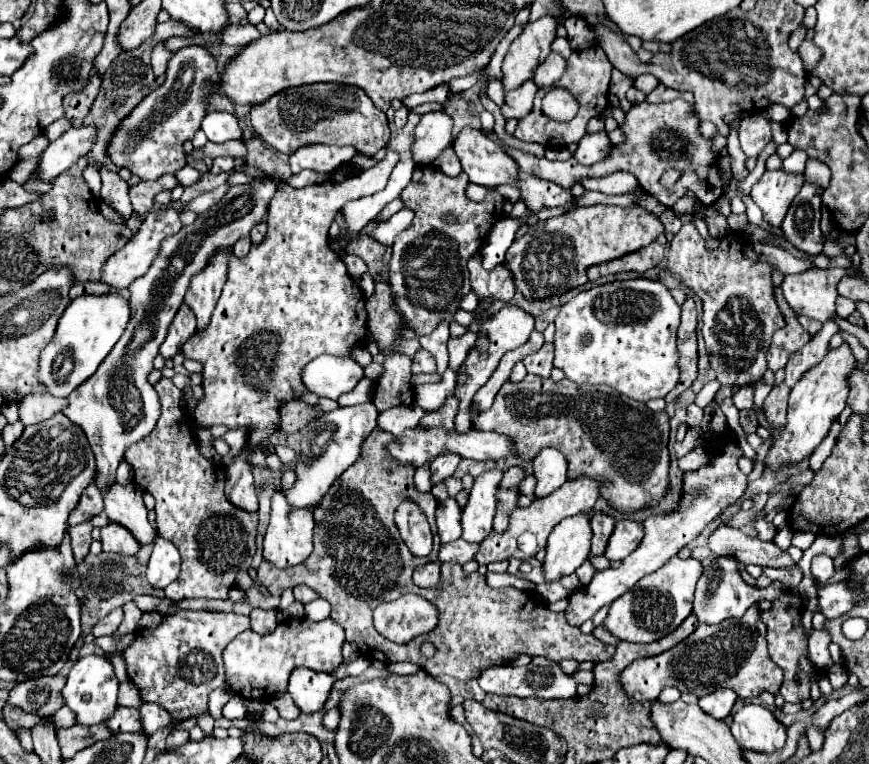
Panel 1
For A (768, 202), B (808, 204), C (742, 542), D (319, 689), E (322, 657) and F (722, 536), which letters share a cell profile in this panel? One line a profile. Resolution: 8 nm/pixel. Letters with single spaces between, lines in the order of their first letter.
A
B
C F
D
E

